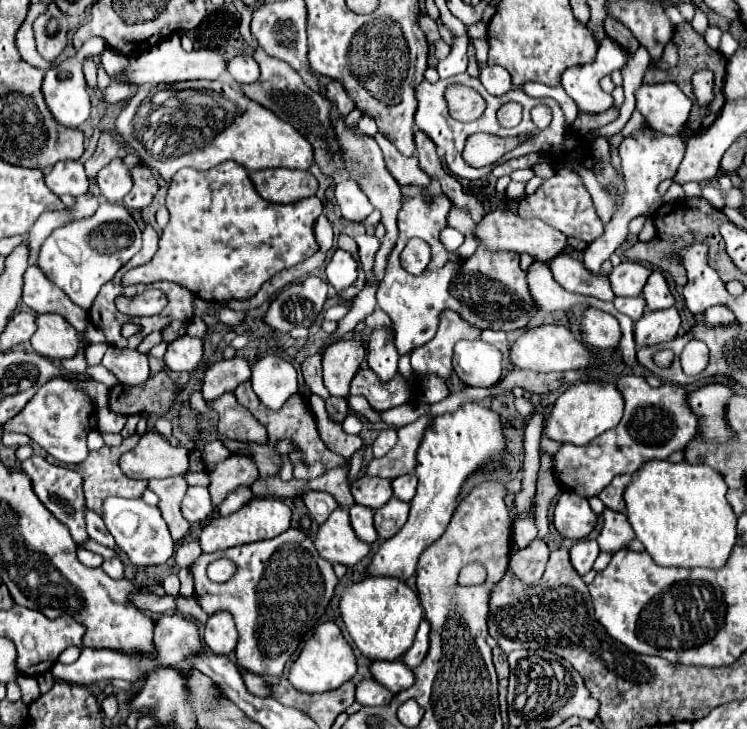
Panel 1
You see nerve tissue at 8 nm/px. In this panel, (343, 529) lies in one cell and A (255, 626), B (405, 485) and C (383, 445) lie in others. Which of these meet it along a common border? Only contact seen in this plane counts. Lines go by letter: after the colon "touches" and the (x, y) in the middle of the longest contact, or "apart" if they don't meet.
A: touches (319, 554)
B: apart
C: apart

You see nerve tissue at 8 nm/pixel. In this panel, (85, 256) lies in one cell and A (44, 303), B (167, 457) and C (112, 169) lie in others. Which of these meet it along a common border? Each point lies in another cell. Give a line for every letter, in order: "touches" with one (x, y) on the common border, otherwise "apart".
A: touches (58, 287)
B: apart
C: touches (111, 202)

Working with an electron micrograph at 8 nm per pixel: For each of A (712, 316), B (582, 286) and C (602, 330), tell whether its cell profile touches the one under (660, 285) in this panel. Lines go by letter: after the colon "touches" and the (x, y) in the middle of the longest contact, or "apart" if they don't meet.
A: apart
B: apart
C: apart

